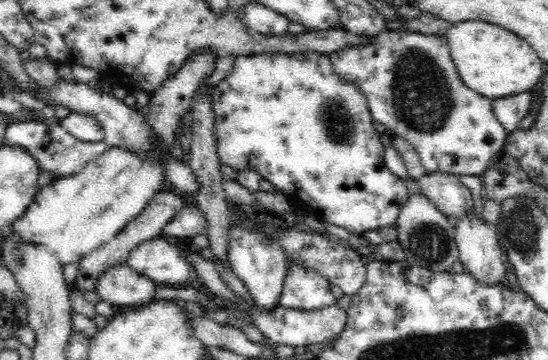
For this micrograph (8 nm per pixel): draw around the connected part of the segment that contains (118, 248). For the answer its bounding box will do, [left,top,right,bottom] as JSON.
[73,191,189,293]

